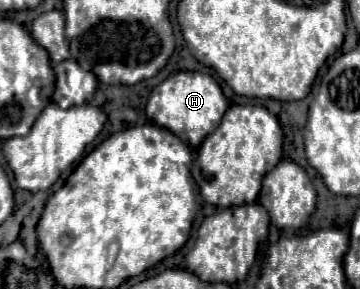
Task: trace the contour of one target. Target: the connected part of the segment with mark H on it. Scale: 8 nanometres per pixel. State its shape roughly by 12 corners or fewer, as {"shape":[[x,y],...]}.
{"shape":[[179,71],[153,87],[145,111],[191,147],[229,101],[211,75]]}

